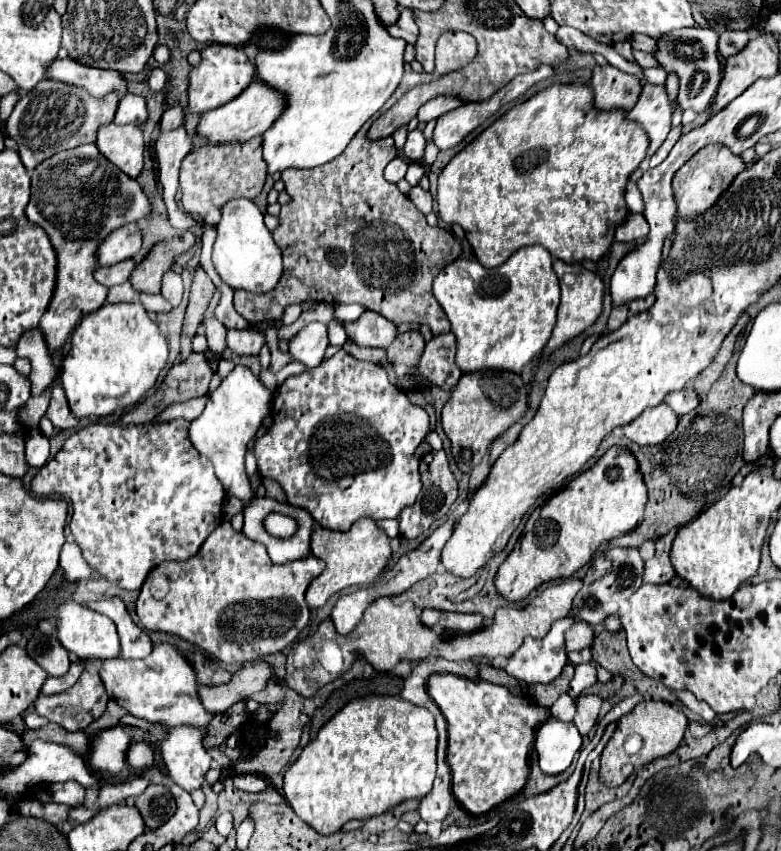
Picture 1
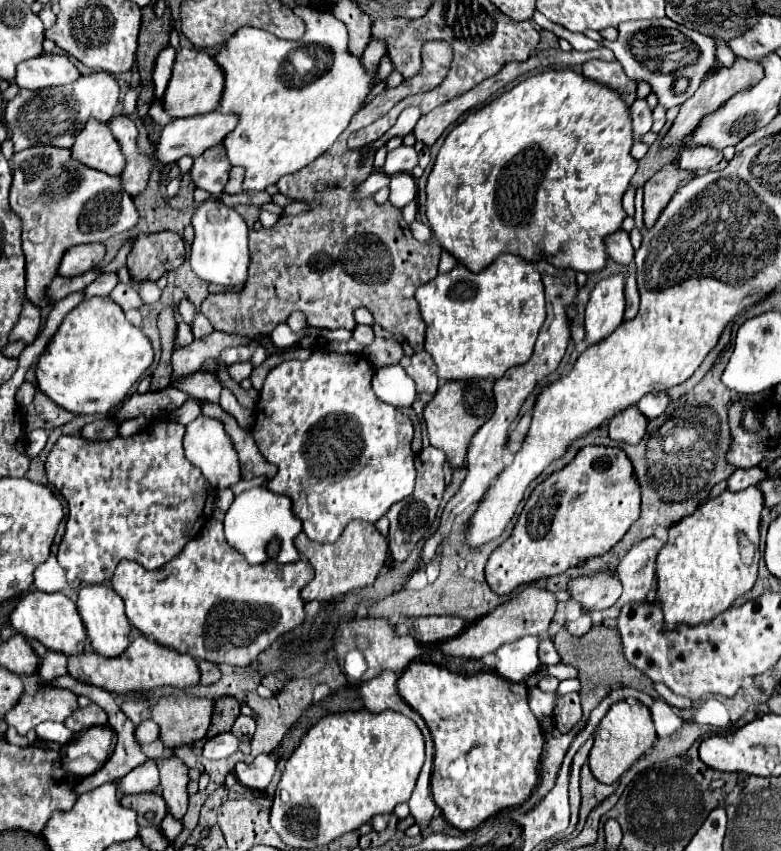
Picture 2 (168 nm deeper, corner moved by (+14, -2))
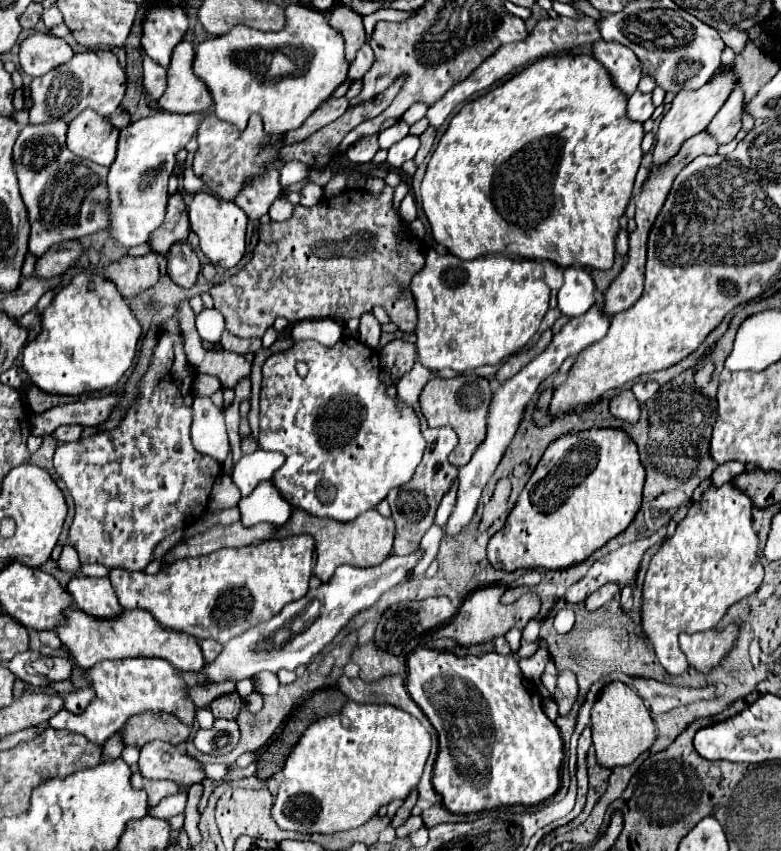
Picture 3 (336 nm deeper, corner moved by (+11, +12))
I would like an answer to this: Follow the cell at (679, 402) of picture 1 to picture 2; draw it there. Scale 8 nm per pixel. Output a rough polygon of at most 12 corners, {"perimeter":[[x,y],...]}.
{"perimeter":[[649,392],[637,408],[651,420],[665,414],[667,392]]}

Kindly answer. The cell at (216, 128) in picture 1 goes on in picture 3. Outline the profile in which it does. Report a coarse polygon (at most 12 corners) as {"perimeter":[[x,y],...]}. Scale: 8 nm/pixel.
{"perimeter":[[198,114],[120,130],[108,172],[110,240],[148,242],[166,214],[174,154]]}

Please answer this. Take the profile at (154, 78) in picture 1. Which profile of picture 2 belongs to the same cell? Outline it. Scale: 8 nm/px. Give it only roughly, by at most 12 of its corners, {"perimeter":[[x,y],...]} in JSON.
{"perimeter":[[131,88],[125,96],[125,114],[133,114],[139,102],[139,90]]}

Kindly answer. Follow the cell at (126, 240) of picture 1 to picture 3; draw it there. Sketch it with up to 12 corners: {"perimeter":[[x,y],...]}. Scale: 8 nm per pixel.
{"perimeter":[[78,242],[52,246],[36,260],[34,276],[60,276],[74,266]]}

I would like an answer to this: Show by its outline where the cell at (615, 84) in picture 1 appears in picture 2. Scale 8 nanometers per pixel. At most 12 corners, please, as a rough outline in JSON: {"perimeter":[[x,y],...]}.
{"perimeter":[[589,60],[585,78],[609,86],[625,100],[635,100],[635,82],[619,62]]}

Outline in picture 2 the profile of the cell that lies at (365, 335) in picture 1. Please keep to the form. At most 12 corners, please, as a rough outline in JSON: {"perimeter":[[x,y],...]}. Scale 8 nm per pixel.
{"perimeter":[[367,324],[353,328],[353,340],[361,346],[373,342],[373,328]]}

